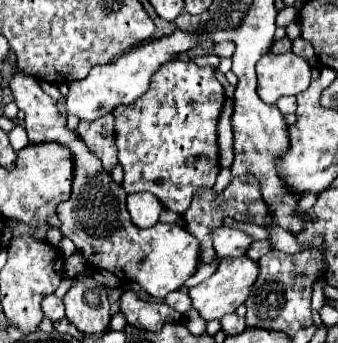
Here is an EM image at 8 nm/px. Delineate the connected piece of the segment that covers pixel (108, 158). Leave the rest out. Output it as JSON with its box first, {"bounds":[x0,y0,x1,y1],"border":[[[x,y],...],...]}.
{"bounds":[77,114,117,172],"border":[[[113,114],[101,116],[93,122],[79,122],[77,134],[83,138],[83,142],[99,156],[103,162],[103,168],[111,172],[117,164],[117,146],[115,146],[115,128],[113,128]]]}

